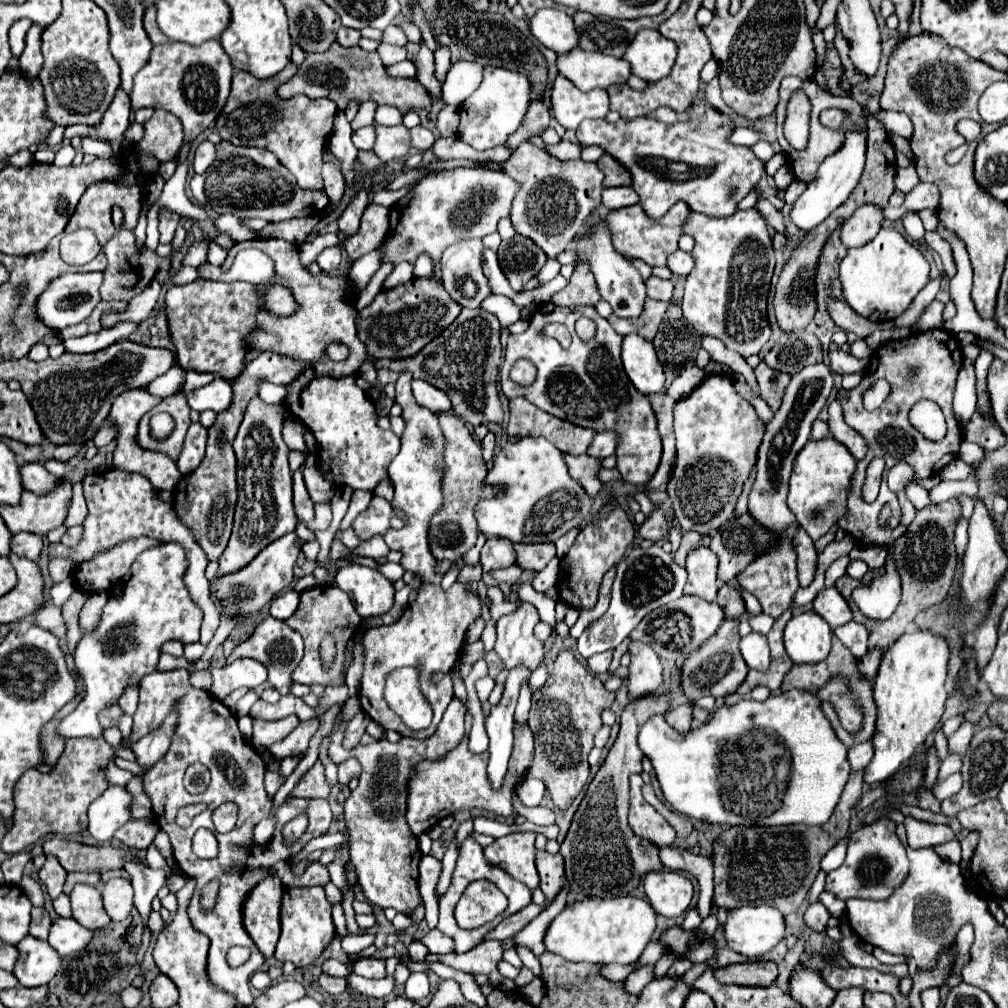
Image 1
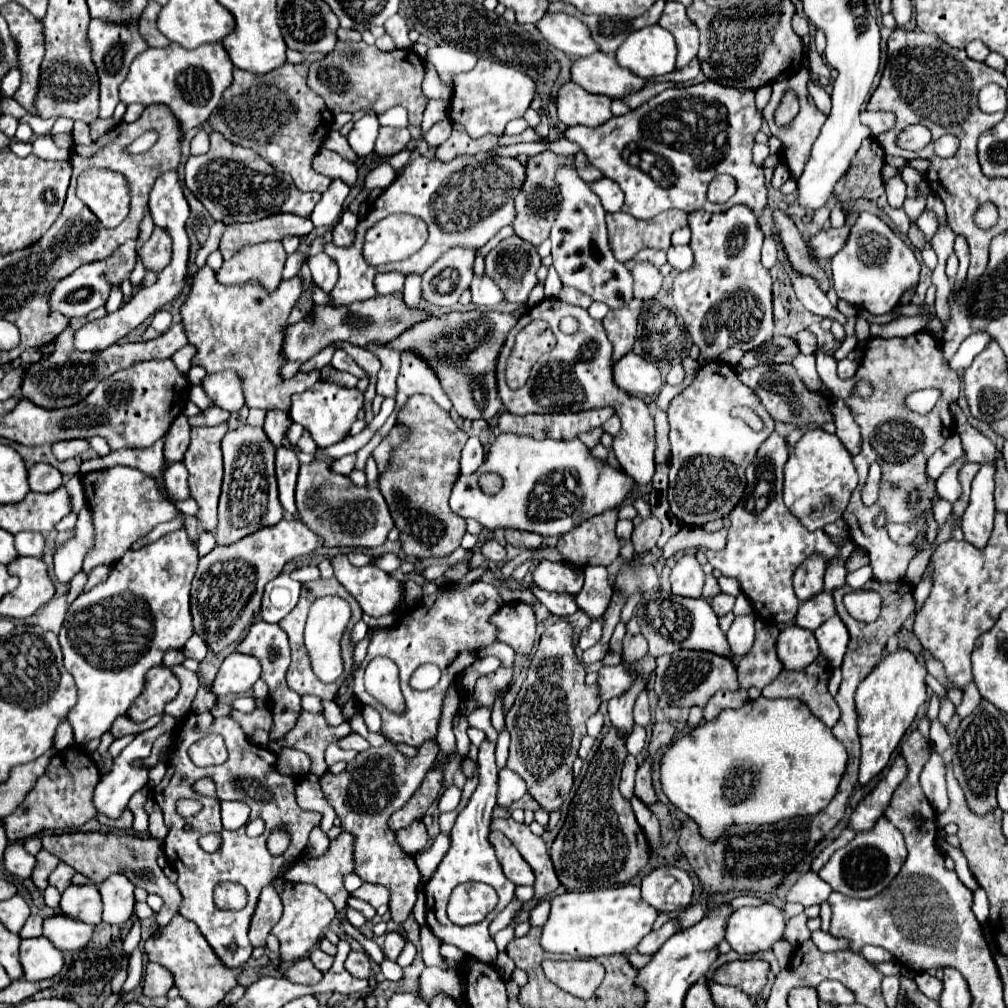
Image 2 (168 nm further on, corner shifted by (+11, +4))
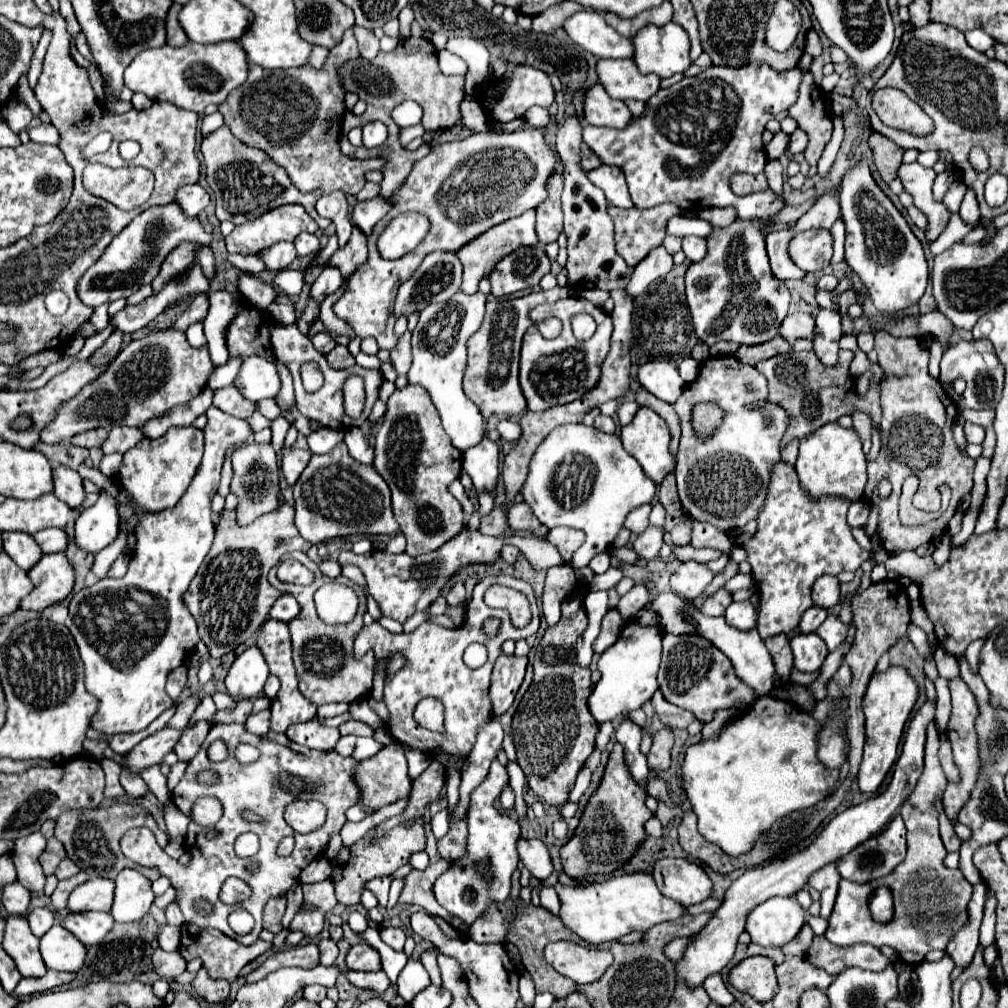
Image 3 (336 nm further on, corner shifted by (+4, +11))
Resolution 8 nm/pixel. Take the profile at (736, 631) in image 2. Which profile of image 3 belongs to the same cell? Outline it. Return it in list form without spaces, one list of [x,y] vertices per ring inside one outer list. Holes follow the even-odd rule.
[[[740,601],[740,603],[732,603],[724,617],[728,619],[728,623],[740,631],[752,631],[758,625],[758,613],[756,607],[750,601]]]

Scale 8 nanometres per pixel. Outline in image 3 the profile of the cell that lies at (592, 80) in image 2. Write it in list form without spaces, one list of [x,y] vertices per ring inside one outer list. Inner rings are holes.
[[[598,59],[598,81],[612,99],[648,101],[660,87],[660,77],[642,75],[632,59]]]

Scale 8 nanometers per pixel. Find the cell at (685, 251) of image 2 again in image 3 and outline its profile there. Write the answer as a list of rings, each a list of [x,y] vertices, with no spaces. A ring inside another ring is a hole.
[[[684,237],[682,251],[690,261],[700,261],[706,255],[706,239],[702,237]]]

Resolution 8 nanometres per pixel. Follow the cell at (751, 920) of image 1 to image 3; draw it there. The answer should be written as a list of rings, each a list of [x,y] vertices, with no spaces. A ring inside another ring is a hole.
[[[772,897],[748,913],[746,931],[756,945],[782,947],[798,935],[804,919],[804,911],[796,899]]]

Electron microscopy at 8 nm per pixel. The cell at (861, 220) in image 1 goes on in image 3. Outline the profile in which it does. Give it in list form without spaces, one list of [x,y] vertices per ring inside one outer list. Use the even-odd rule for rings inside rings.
[[[828,229],[800,231],[792,237],[788,253],[792,261],[806,273],[816,273],[830,265],[832,259],[832,233]]]

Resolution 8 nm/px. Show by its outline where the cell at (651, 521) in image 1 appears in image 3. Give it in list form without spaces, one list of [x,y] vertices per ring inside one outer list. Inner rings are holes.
[[[650,525],[644,533],[640,533],[634,541],[634,551],[638,553],[640,559],[644,561],[652,561],[658,557],[658,551],[664,543],[664,535],[662,535],[662,529],[656,527],[656,525]]]

